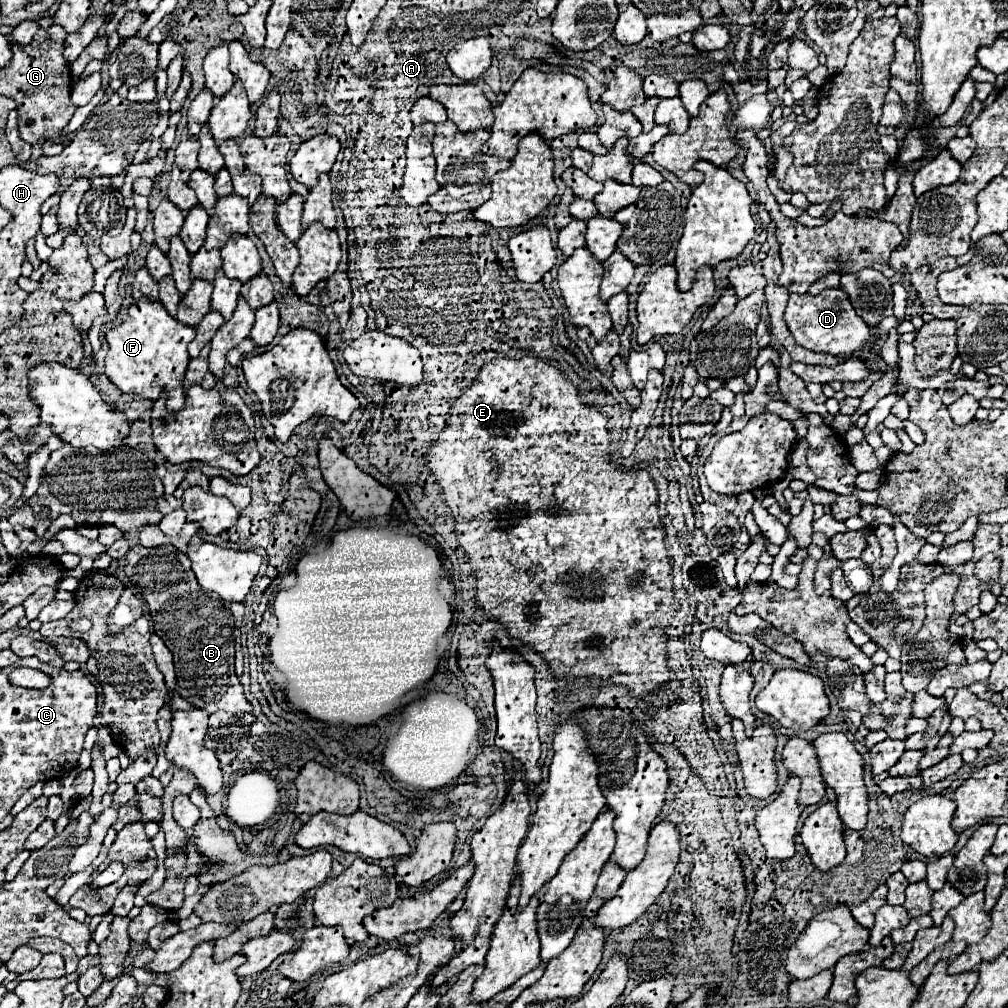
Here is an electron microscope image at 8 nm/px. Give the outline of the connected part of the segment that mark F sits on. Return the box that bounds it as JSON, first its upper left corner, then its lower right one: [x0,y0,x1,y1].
[106,297,196,411]

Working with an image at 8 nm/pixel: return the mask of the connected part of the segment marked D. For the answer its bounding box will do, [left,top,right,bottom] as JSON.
[784,287,870,357]

